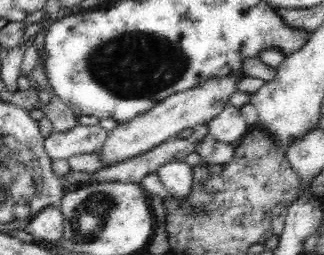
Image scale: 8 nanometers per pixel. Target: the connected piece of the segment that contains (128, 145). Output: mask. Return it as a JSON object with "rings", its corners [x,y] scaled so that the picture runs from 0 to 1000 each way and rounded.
{"rings":[[[704,294],[704,302],[648,302],[617,333],[577,349],[559,365],[537,365],[528,380],[506,384],[506,396],[457,427],[451,443],[432,443],[407,475],[364,490],[336,518],[321,573],[296,592],[309,600],[309,627],[321,651],[352,651],[410,624],[432,600],[463,592],[475,576],[506,561],[531,537],[580,502],[605,502],[642,486],[660,459],[673,455],[685,427],[707,408],[707,388],[728,365],[728,329],[753,302],[750,294]]]}

